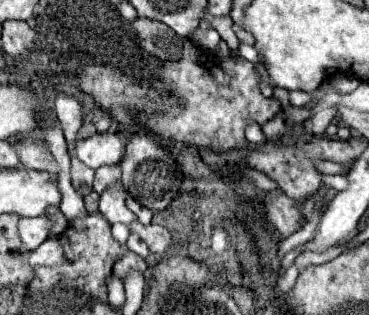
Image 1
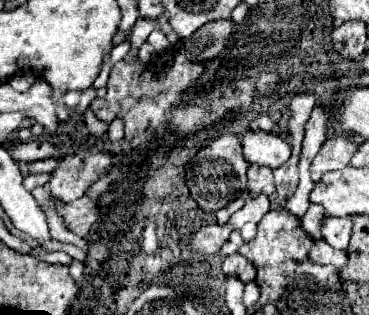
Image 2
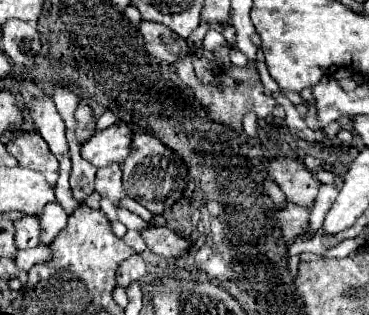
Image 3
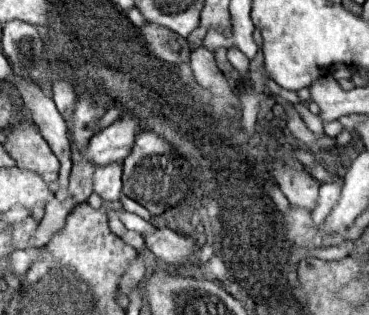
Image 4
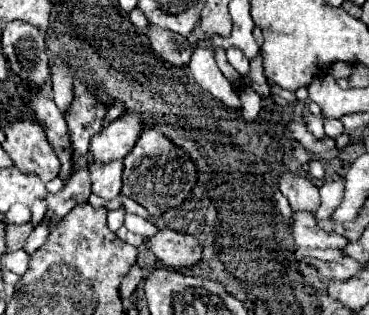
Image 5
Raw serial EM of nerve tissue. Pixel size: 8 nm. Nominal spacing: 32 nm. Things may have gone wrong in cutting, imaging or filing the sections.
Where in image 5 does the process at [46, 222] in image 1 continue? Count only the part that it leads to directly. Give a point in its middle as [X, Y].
[18, 235]

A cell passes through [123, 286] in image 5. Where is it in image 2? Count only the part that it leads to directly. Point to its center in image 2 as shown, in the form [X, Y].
[234, 264]

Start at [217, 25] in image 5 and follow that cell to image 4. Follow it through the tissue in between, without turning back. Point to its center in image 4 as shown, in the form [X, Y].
[216, 16]

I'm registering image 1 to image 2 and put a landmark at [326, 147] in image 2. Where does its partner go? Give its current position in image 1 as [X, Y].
[42, 147]

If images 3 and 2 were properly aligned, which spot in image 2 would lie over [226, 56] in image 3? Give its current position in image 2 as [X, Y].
[142, 56]

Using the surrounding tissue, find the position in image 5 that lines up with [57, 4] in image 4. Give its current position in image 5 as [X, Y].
[57, 4]

